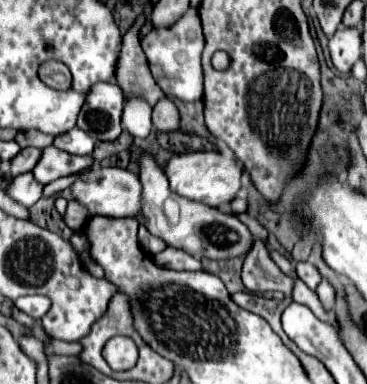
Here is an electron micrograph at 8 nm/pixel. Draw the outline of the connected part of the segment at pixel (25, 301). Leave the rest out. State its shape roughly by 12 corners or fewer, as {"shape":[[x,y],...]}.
{"shape":[[22,296],[18,308],[36,320],[50,310],[46,296]]}

